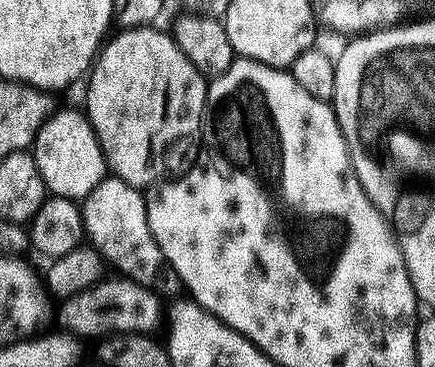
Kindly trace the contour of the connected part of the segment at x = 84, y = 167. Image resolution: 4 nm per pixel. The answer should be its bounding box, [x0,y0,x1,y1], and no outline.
[33,108,108,200]

